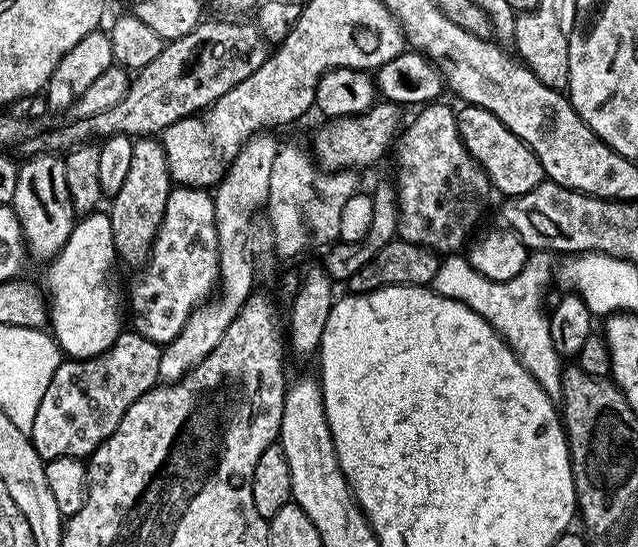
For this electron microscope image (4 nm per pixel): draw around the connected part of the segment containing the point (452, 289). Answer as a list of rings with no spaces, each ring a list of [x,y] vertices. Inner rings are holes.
[[[537,250],[529,253],[518,276],[505,282],[495,282],[474,269],[467,257],[448,256],[441,261],[438,276],[434,276],[431,289],[478,312],[478,316],[489,322],[500,337],[512,347],[522,368],[526,368],[526,372],[530,372],[530,376],[538,380],[542,392],[546,392],[546,396],[550,396],[552,402],[559,403],[562,399],[562,380],[566,366],[558,348],[554,348],[554,340],[550,340],[546,306],[544,310],[544,293],[548,290],[548,281],[554,278],[552,261],[554,258],[549,251]]]

